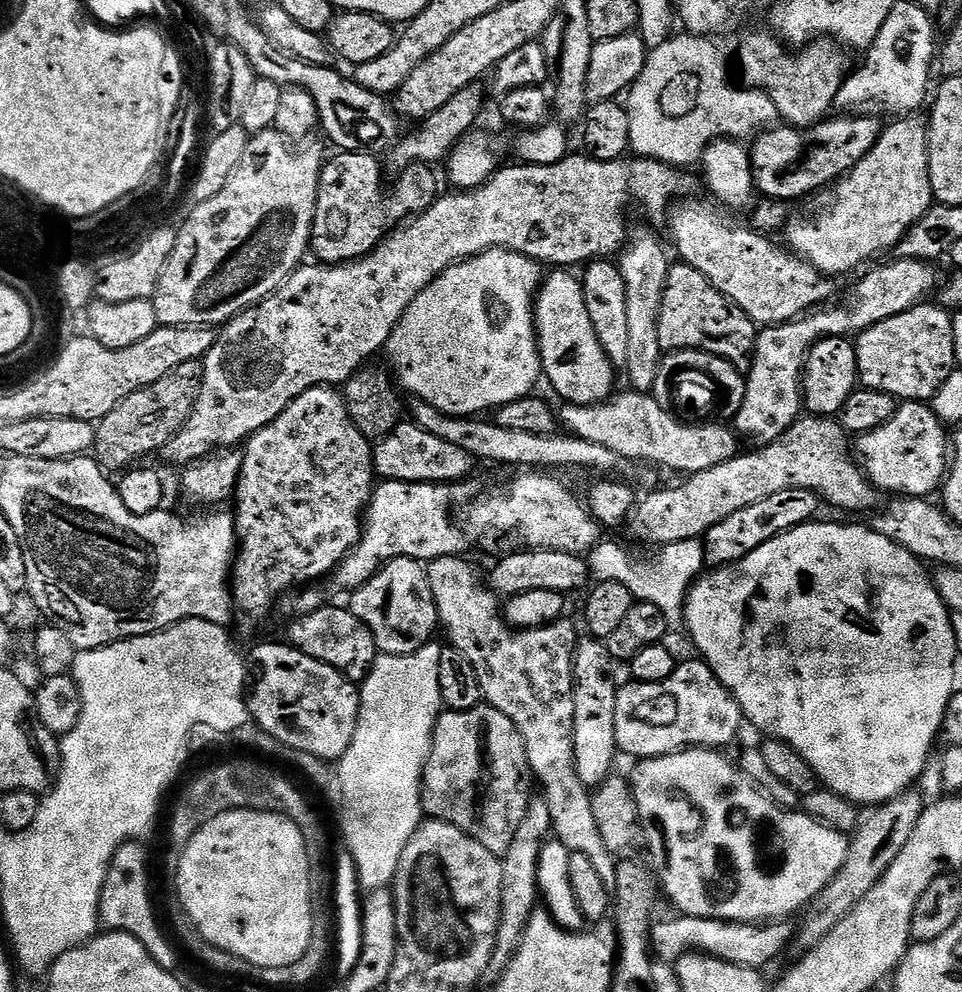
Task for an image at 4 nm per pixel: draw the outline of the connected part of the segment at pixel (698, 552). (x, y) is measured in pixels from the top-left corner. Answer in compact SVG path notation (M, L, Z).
M606 540L591 549L590 572L597 581L612 580L626 586L635 601L658 606L669 617L681 617L687 605L687 594L705 569L704 545L700 540L683 540L667 544L660 551L658 564L654 567L648 561L638 560L622 547Z

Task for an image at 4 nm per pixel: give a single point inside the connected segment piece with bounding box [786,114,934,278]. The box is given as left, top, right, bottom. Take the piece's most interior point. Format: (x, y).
(884, 196)

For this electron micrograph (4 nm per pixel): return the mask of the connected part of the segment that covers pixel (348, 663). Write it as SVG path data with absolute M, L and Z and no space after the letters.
M347 607L320 608L317 612L302 617L292 628L290 643L307 656L320 660L331 668L337 668L349 678L363 677L378 655L372 631Z

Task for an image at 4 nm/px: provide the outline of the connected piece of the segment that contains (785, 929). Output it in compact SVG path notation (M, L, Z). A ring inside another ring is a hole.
M677 915L677 920L658 923L654 928L654 952L661 960L677 961L681 956L699 950L709 956L716 956L731 964L745 964L748 968L759 969L768 964L784 947L791 945L794 928L788 922L768 922L761 926L756 922L735 920L710 920L703 916Z

